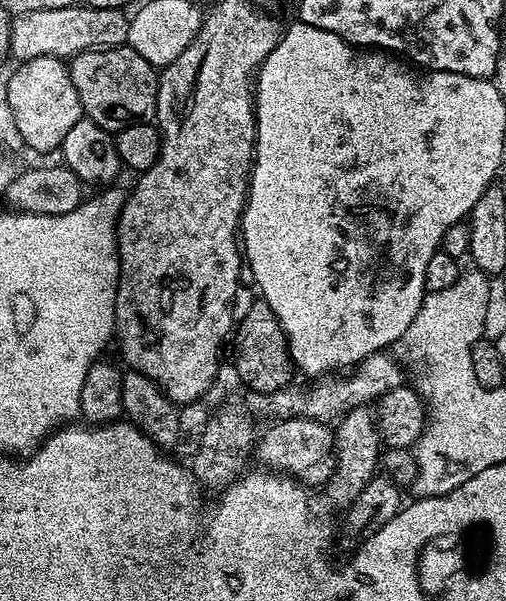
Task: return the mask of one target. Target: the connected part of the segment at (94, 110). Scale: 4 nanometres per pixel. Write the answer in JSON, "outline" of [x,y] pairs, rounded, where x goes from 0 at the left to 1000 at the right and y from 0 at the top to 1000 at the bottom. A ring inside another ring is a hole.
{"outline":[[[251,72],[217,82],[174,82],[140,97],[134,121],[154,151],[166,195],[194,211],[235,218],[298,196],[308,186],[312,115]]]}

